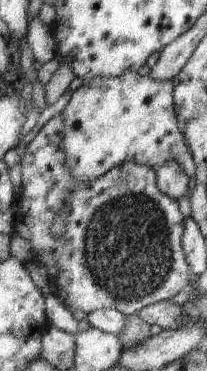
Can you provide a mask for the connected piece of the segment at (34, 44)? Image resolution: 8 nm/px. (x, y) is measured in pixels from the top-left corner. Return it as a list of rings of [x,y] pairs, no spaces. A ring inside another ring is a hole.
[[[37,16],[28,22],[27,32],[24,36],[29,50],[31,50],[32,60],[45,64],[51,58],[56,58],[56,42],[52,36],[51,26],[45,26],[37,20]]]

